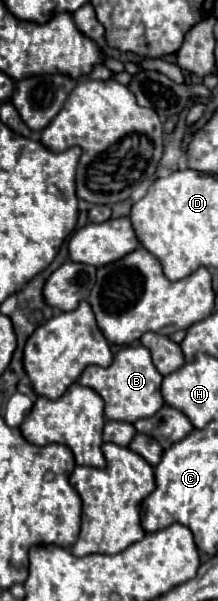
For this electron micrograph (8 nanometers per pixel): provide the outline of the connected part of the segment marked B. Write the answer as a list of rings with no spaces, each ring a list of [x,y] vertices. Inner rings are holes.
[[[128,345],[116,353],[110,367],[96,367],[96,365],[86,367],[78,383],[94,389],[104,399],[106,403],[104,415],[108,419],[134,423],[138,419],[152,417],[164,405],[164,399],[160,393],[162,379],[164,377],[158,373],[158,369],[150,359],[150,351],[144,345]]]

